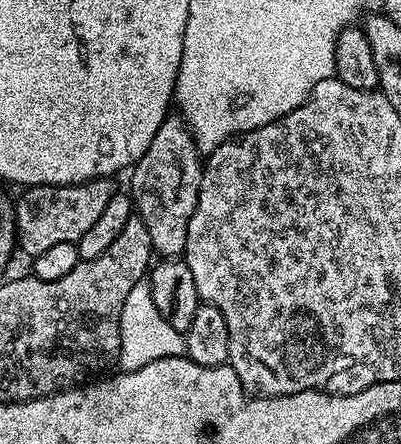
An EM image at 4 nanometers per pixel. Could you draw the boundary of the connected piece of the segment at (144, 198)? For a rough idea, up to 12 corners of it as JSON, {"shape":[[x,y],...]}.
{"shape":[[168,117],[130,168],[152,252],[179,257],[204,160]]}

